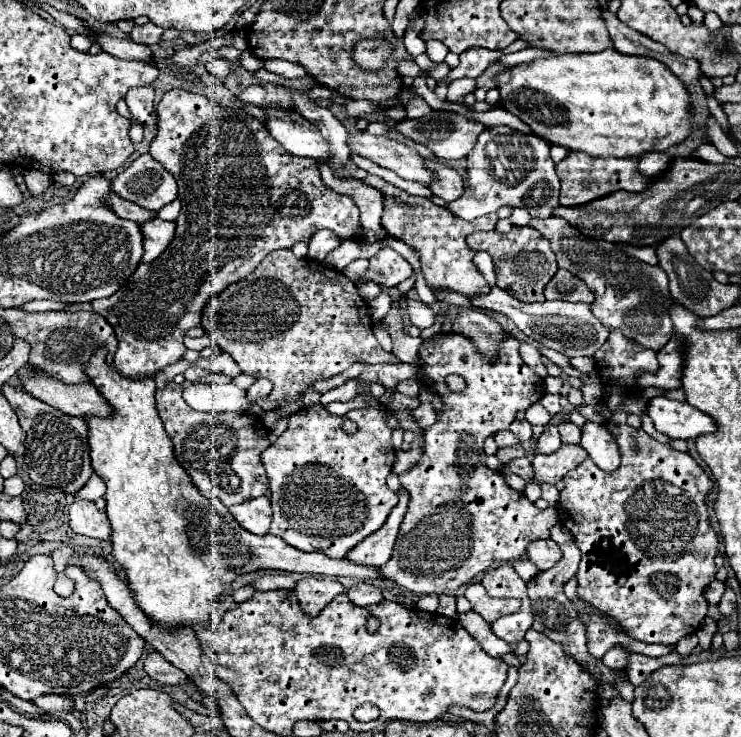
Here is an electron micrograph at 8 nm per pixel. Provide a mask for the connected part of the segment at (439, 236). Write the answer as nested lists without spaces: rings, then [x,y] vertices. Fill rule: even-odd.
[[[367,175],[365,181],[367,181],[367,185],[379,189],[385,197],[383,229],[389,235],[393,235],[393,237],[397,237],[397,239],[419,249],[423,277],[425,277],[429,289],[455,291],[455,293],[461,293],[467,297],[479,297],[479,295],[489,293],[487,281],[483,279],[483,275],[477,271],[477,267],[473,263],[473,257],[477,251],[467,245],[467,237],[475,231],[491,231],[493,225],[497,223],[497,213],[489,213],[489,215],[477,217],[473,221],[465,221],[465,219],[455,217],[445,207],[433,205],[425,197],[407,195],[405,191],[385,183],[381,177]]]

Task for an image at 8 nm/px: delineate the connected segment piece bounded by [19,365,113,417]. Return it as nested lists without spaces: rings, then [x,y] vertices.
[[[33,365],[23,367],[19,373],[21,387],[35,399],[63,411],[73,417],[109,417],[113,415],[111,403],[93,385],[65,385],[57,379],[47,377],[37,371],[37,377],[29,377],[29,369],[37,371]]]

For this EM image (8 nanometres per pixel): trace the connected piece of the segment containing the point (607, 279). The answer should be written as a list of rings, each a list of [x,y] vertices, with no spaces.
[[[549,217],[549,219],[533,219],[531,227],[537,227],[537,231],[551,241],[551,249],[557,255],[557,265],[571,271],[575,277],[579,277],[595,295],[595,301],[591,303],[591,313],[607,327],[607,329],[619,329],[625,337],[637,341],[639,345],[659,351],[669,339],[671,339],[671,317],[667,313],[669,309],[669,287],[665,271],[657,265],[649,265],[643,261],[637,261],[629,255],[625,255],[617,245],[609,245],[607,241],[593,241],[587,237],[581,237],[577,229],[573,229],[565,219]]]

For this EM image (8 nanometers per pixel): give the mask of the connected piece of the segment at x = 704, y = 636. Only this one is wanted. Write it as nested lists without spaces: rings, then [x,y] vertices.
[[[705,617],[701,626],[696,631],[696,635],[699,638],[699,644],[693,653],[699,653],[699,651],[703,651],[703,649],[710,649],[711,639],[713,639],[715,631],[717,631],[717,621],[715,621],[713,617]]]

